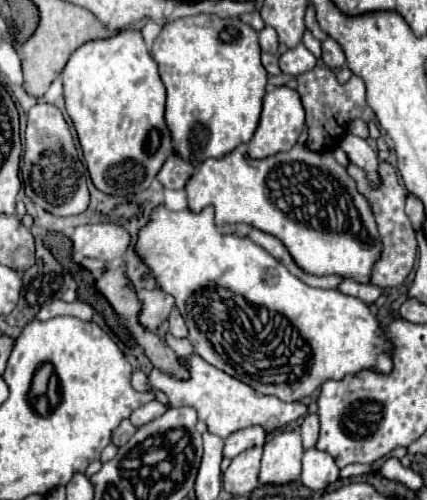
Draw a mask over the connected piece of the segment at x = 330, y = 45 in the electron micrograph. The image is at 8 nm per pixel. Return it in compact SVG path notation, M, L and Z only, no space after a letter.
M326 39L322 41L322 61L330 67L330 69L338 69L346 63L346 57L344 57L344 51L340 49L340 45L334 41L334 39Z

